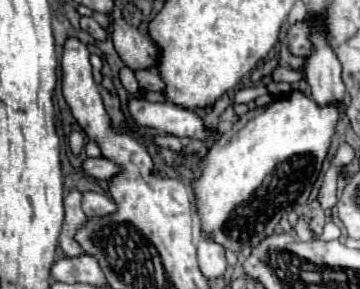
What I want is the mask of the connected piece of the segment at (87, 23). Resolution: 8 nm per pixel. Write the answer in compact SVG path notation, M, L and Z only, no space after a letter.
M80 17L80 27L98 41L105 41L109 37L108 31L102 28L92 17Z

